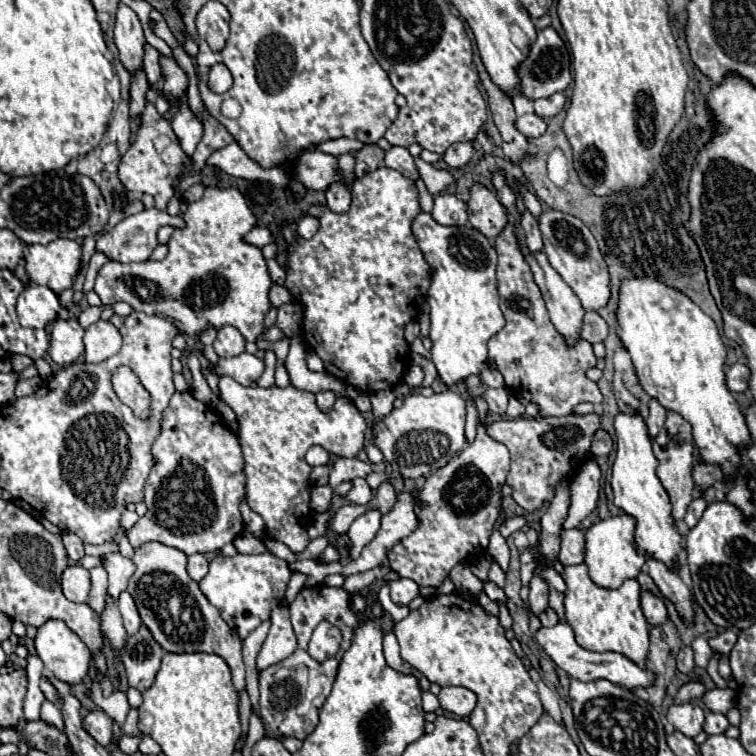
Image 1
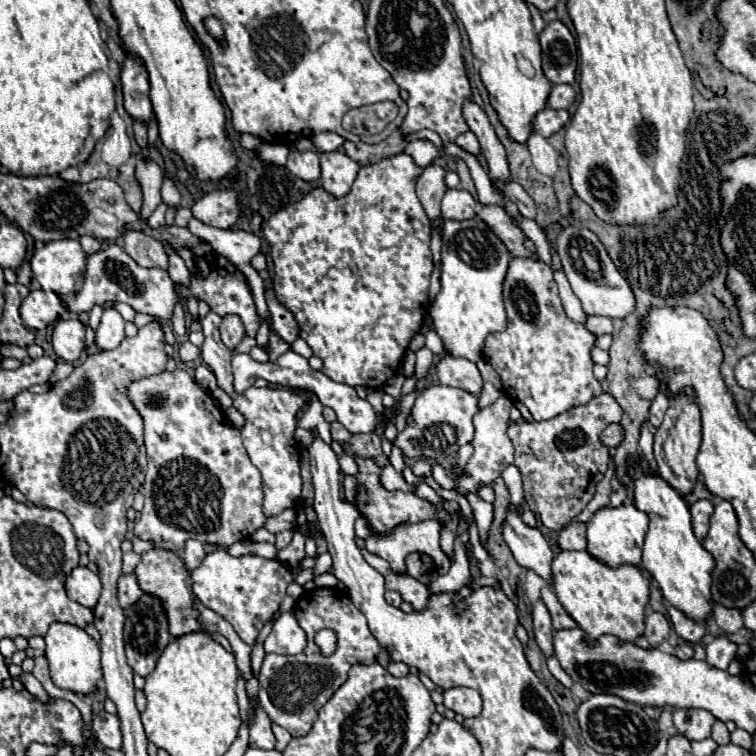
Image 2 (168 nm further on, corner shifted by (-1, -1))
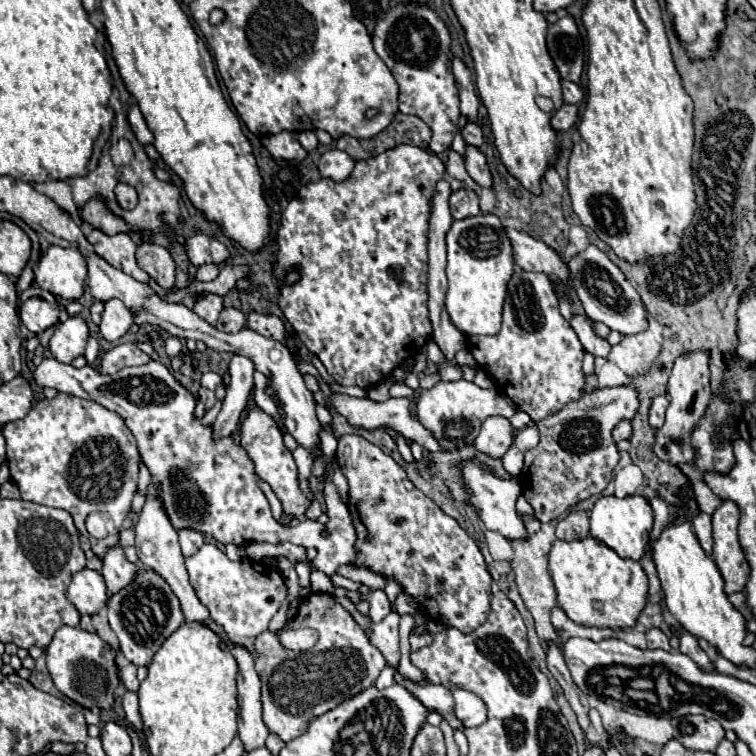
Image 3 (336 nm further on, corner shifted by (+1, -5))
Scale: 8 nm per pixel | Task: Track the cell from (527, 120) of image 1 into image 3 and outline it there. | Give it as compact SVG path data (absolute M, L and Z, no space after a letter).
M564 104L562 108L558 108L552 116L552 126L554 130L568 130L576 124L578 120L578 106L576 104Z

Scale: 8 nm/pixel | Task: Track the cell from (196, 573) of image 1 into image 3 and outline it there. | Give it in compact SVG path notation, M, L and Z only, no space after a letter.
M182 528L182 530L178 530L178 534L180 534L180 546L182 546L184 556L194 554L204 544L204 536L198 530Z

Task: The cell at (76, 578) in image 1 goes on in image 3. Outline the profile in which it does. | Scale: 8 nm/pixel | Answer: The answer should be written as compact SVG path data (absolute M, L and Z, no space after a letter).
M84 568L72 576L66 596L80 614L90 614L90 616L98 614L108 602L106 582L102 574L90 568Z

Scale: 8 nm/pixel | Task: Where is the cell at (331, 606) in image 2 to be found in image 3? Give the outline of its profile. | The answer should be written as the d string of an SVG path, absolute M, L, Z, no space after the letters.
M308 594L290 626L314 628L320 638L306 652L286 650L278 636L272 636L270 630L264 630L254 642L256 650L260 650L260 658L256 658L256 672L262 680L264 722L268 730L278 734L284 742L304 734L312 718L334 710L344 700L370 688L378 674L386 668L386 658L368 642L352 616L326 594Z

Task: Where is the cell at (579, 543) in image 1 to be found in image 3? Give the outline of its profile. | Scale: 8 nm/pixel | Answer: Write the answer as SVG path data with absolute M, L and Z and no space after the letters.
M572 510L568 516L564 516L556 526L556 536L560 540L568 538L584 538L584 534L590 534L588 526L588 514L584 510Z

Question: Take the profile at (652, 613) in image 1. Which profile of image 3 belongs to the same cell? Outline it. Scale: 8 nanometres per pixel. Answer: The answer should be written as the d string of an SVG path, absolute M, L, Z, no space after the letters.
M652 628L646 632L646 638L648 638L648 648L660 648L660 650L672 650L670 644L668 644L668 638L664 636L662 630L658 628Z

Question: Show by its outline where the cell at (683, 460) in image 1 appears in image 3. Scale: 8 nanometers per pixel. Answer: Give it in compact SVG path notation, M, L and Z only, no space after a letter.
M692 350L692 352L682 352L672 368L670 380L668 380L668 396L670 396L670 406L666 410L666 422L660 430L656 430L656 456L664 462L670 462L678 466L680 462L692 464L692 446L688 442L688 434L692 432L692 426L696 426L696 418L704 414L708 408L708 402L712 400L712 390L710 390L710 368L708 368L710 354L706 350Z

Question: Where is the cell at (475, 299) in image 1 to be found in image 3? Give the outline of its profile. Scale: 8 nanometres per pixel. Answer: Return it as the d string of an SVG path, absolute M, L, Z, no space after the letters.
M478 214L464 220L456 220L446 234L448 244L448 292L446 310L454 326L466 334L496 334L502 322L502 304L506 298L506 286L512 278L514 256L512 244L502 228L502 222L494 214Z

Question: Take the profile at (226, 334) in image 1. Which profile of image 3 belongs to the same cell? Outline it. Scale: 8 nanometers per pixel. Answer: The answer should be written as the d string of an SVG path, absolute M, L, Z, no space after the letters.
M224 308L220 312L216 328L224 330L224 332L240 332L244 328L244 324L246 324L244 312L240 312L238 308Z

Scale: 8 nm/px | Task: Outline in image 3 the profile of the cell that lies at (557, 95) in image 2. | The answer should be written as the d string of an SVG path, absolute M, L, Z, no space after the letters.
M562 80L562 96L566 104L580 104L584 98L584 92L578 84L570 82L570 80Z

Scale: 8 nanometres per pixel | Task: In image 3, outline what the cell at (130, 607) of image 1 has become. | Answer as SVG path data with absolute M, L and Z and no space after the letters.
M114 546L106 550L102 558L102 576L106 580L110 594L116 594L120 586L126 586L128 582L132 582L132 574L136 574L136 570L138 570L136 564L126 560L122 546Z

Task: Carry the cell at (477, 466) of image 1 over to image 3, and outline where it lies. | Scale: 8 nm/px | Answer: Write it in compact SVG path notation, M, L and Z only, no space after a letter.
M490 416L484 420L482 430L474 444L480 452L490 454L492 458L502 458L510 448L512 438L514 438L514 428L510 420L504 416Z

